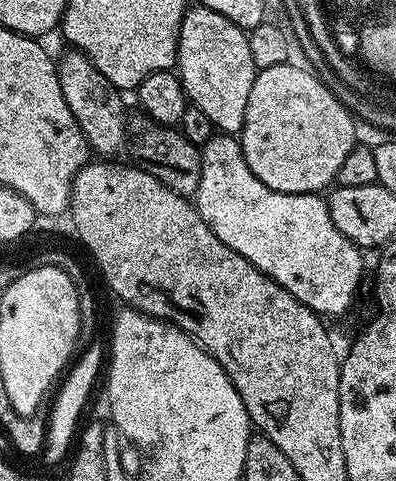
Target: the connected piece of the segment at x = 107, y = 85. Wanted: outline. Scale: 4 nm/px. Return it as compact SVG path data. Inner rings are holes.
M66 50L61 57L57 57L60 90L64 90L64 102L68 102L68 110L72 110L72 118L80 126L84 138L99 157L114 158L122 147L128 144L126 138L126 108L122 105L123 93L114 87L100 70L89 60L83 52Z

